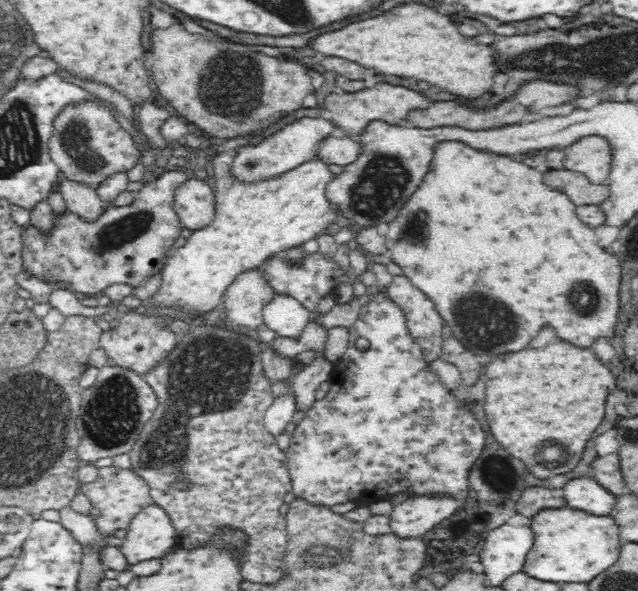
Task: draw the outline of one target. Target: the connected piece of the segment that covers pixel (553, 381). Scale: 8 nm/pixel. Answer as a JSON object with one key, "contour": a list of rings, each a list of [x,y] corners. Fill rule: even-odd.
{"contour":[[[543,328],[539,336],[519,354],[493,358],[485,368],[485,400],[483,412],[495,442],[515,460],[523,462],[535,479],[548,480],[553,476],[573,472],[605,418],[607,396],[615,390],[615,378],[589,350],[571,348],[557,340],[553,328]]]}

